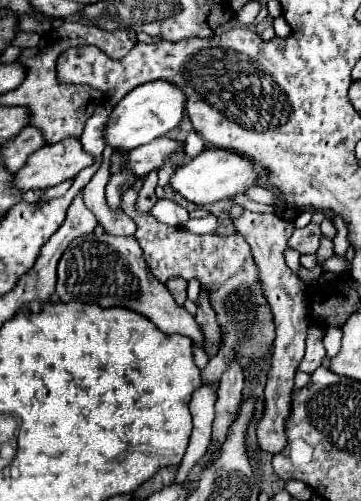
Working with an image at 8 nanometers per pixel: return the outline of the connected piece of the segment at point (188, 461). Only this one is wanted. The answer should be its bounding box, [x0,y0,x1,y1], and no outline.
[174,384,216,484]

